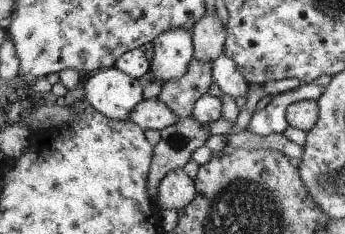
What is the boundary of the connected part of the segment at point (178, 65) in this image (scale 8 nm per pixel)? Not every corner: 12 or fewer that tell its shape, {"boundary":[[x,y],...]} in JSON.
{"boundary":[[192,31],[153,40],[150,82],[181,79],[193,58]]}

